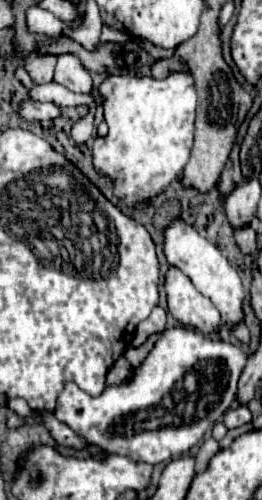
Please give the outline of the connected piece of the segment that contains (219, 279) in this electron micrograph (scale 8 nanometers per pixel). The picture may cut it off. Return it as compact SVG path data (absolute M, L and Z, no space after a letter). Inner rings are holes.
M174 220L170 226L164 230L164 252L166 258L172 266L180 268L192 284L202 292L206 298L212 300L212 304L218 308L222 316L222 326L232 332L240 322L244 322L244 312L242 312L242 302L244 302L244 288L238 272L230 266L230 262L220 254L220 250L202 238L190 224L184 220Z

